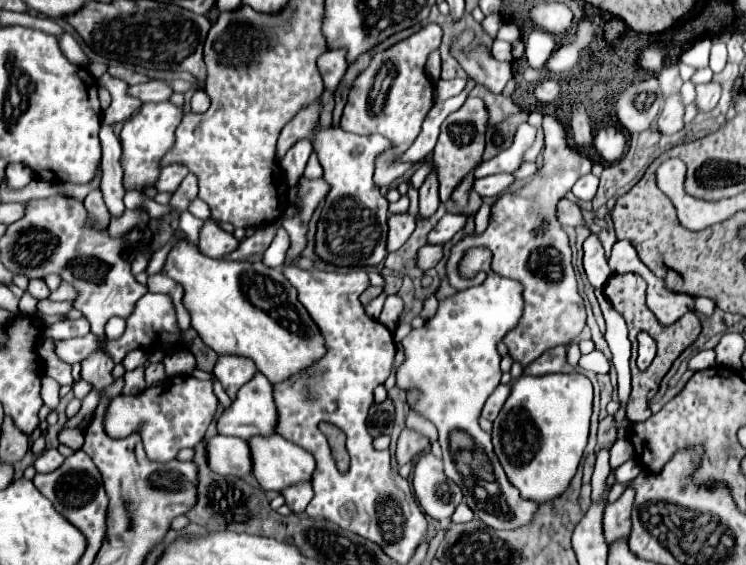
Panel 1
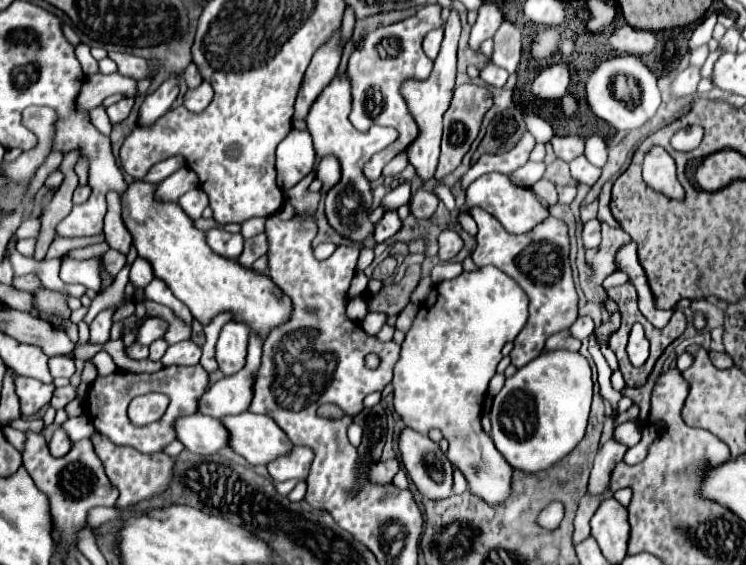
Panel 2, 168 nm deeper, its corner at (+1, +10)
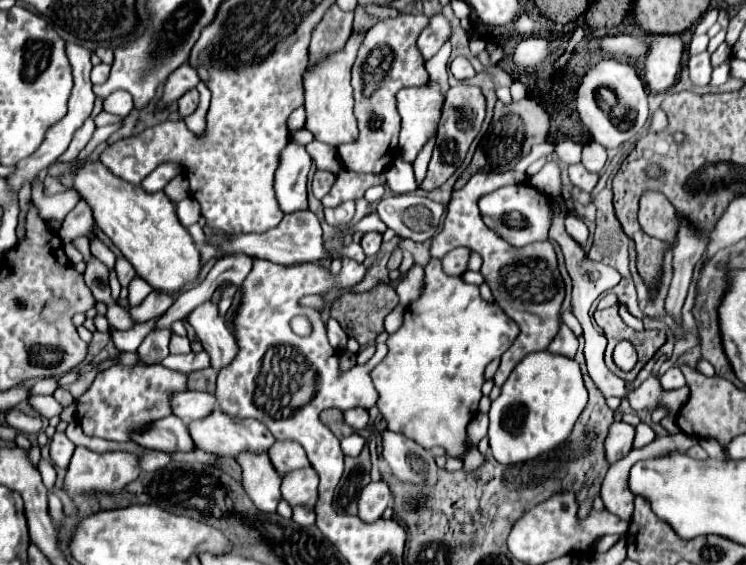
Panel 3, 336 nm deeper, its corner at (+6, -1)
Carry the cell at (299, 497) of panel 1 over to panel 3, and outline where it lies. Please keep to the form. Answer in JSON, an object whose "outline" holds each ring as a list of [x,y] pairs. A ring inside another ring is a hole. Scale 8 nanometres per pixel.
{"outline":[[[275,441],[273,447],[269,449],[269,457],[281,475],[285,475],[293,469],[309,467],[307,455],[297,441]]]}

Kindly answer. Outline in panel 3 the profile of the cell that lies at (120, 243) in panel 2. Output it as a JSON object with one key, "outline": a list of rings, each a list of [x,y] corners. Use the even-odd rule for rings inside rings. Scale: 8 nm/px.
{"outline":[[[119,257],[119,259],[117,259],[115,273],[117,273],[119,283],[121,283],[123,287],[127,287],[127,285],[129,285],[129,281],[137,275],[137,273],[135,273],[135,269],[133,269],[133,265],[131,265],[127,259],[123,259],[123,257]]]}

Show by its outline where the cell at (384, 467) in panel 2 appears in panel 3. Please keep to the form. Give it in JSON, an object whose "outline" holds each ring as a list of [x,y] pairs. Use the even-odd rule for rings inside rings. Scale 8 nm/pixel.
{"outline":[[[385,481],[365,485],[359,497],[359,519],[365,523],[377,521],[387,509],[389,499],[391,499],[391,491]]]}

